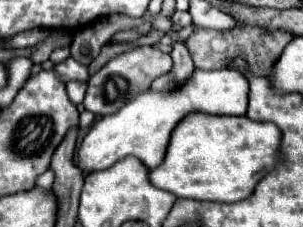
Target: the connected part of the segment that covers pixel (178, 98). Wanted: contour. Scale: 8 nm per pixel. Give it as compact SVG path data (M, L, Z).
M236 69L220 71L194 71L192 81L186 81L186 89L178 93L140 93L134 101L128 101L122 109L112 115L94 121L90 131L78 149L78 167L82 173L92 173L114 165L126 155L138 157L148 169L162 163L164 151L174 125L192 111L212 113L212 115L244 115L248 101L248 81Z

